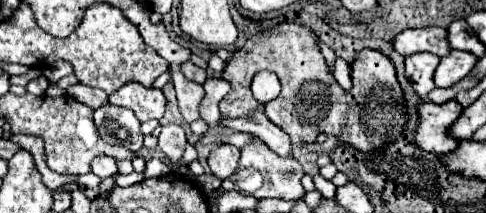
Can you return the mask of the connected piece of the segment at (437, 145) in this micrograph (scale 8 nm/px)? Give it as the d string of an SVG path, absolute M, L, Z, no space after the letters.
M422 100L418 104L420 124L414 134L414 144L420 150L432 154L448 154L456 148L456 140L448 138L450 124L462 114L462 106L456 100L446 104L434 104L430 100Z

